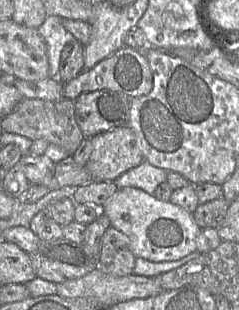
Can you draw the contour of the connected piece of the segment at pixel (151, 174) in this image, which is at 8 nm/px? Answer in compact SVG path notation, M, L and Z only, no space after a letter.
M146 160L122 174L114 183L120 188L139 188L154 196L157 187L166 182L168 171L151 165Z

